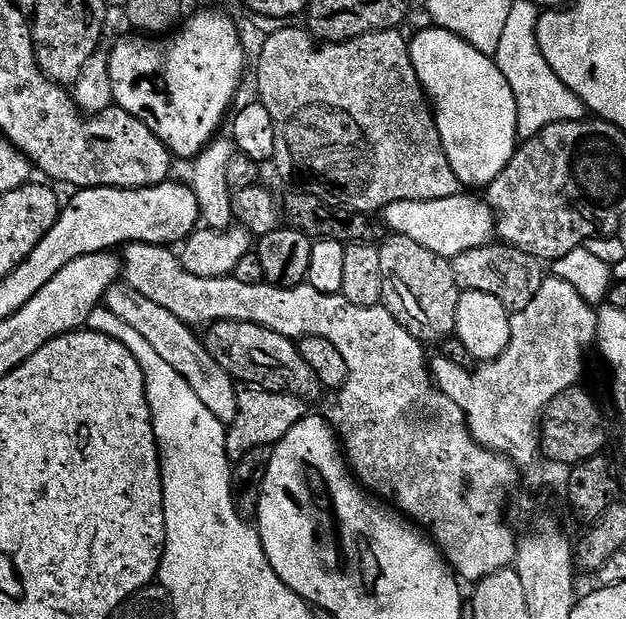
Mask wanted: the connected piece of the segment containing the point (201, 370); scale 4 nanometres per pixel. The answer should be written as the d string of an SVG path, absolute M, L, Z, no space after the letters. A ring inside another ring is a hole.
M125 283L113 285L106 292L104 307L108 311L112 311L112 315L116 315L116 319L124 319L124 323L129 323L139 335L144 335L144 339L148 339L149 345L175 371L180 371L180 375L184 375L184 379L188 379L188 387L192 387L192 391L196 391L196 395L203 401L204 407L208 407L208 411L212 411L212 415L216 415L216 419L220 419L222 424L227 427L234 422L238 410L239 386L234 378L228 375L228 371L224 371L224 367L220 367L220 363L216 363L216 359L212 359L203 338L199 334L197 337L194 334L197 332L191 326L185 325L183 321L176 319L176 315L172 315L172 311L160 307L160 303L152 303L152 299L140 295L140 291L136 291L131 285Z

